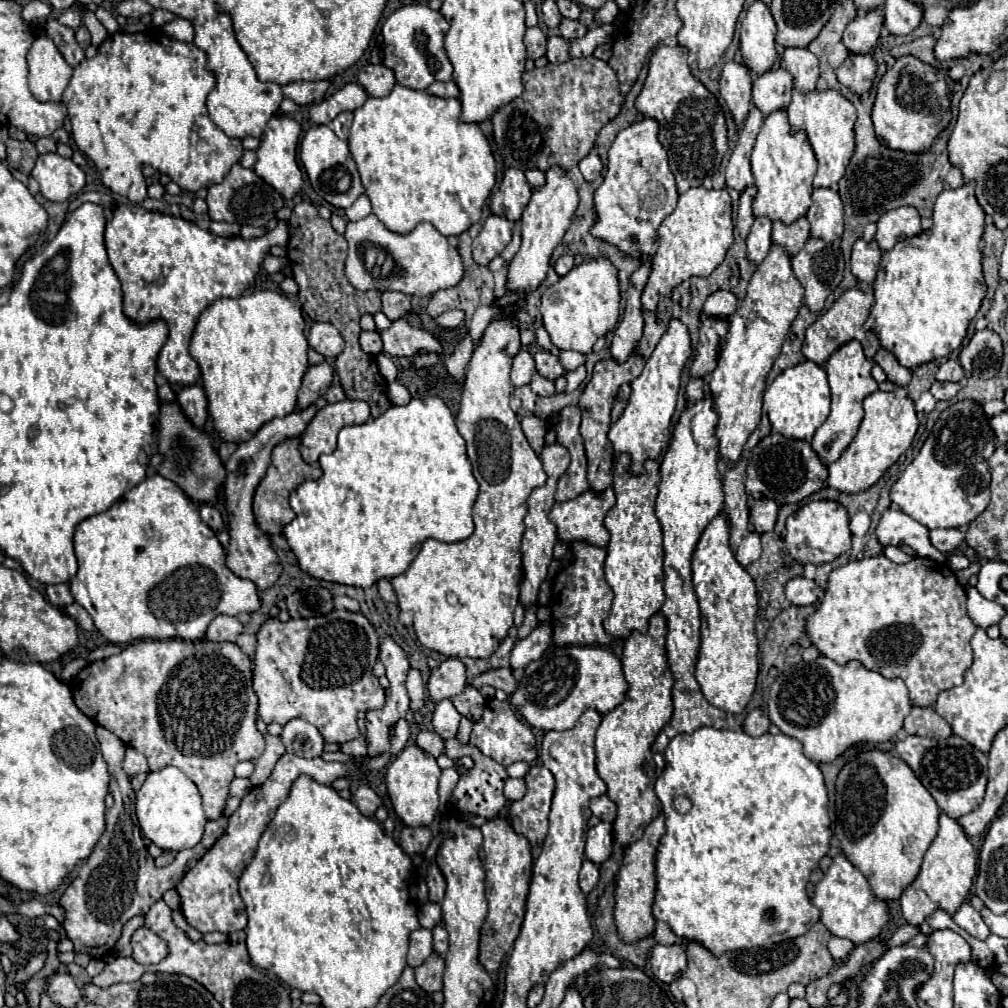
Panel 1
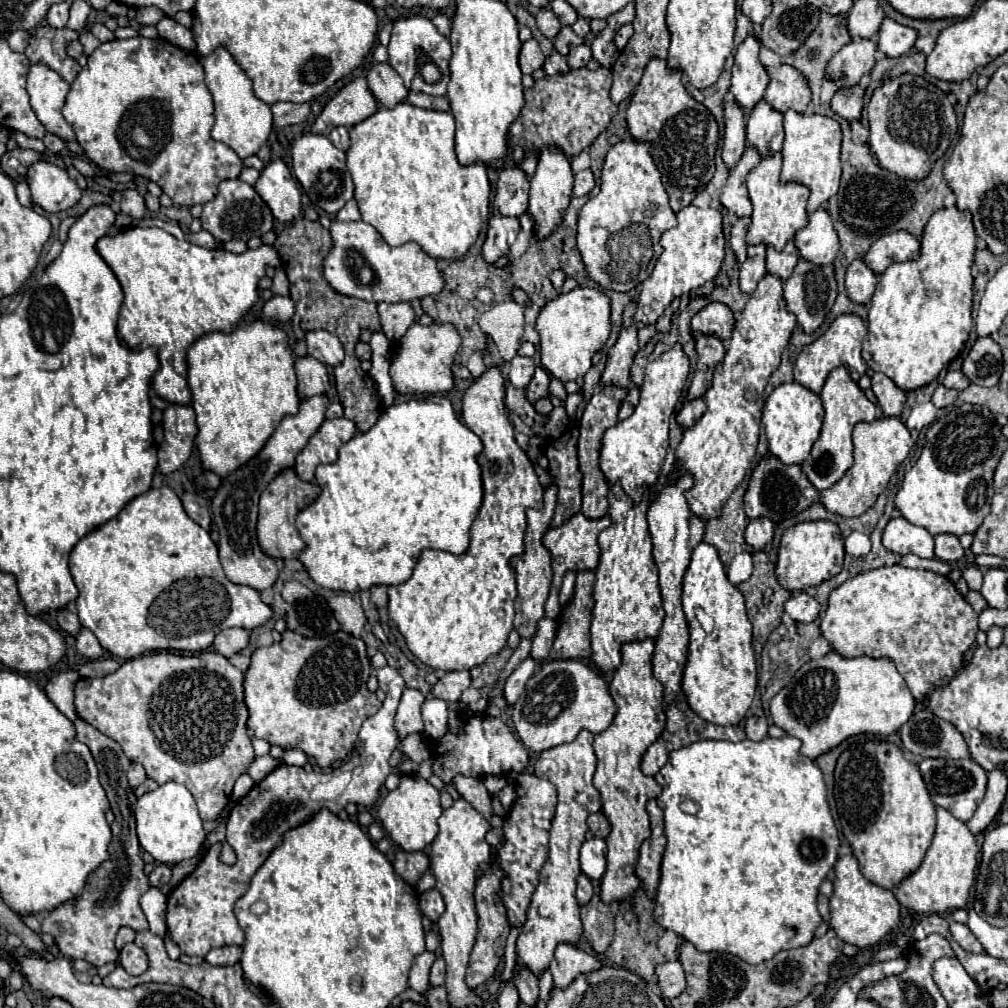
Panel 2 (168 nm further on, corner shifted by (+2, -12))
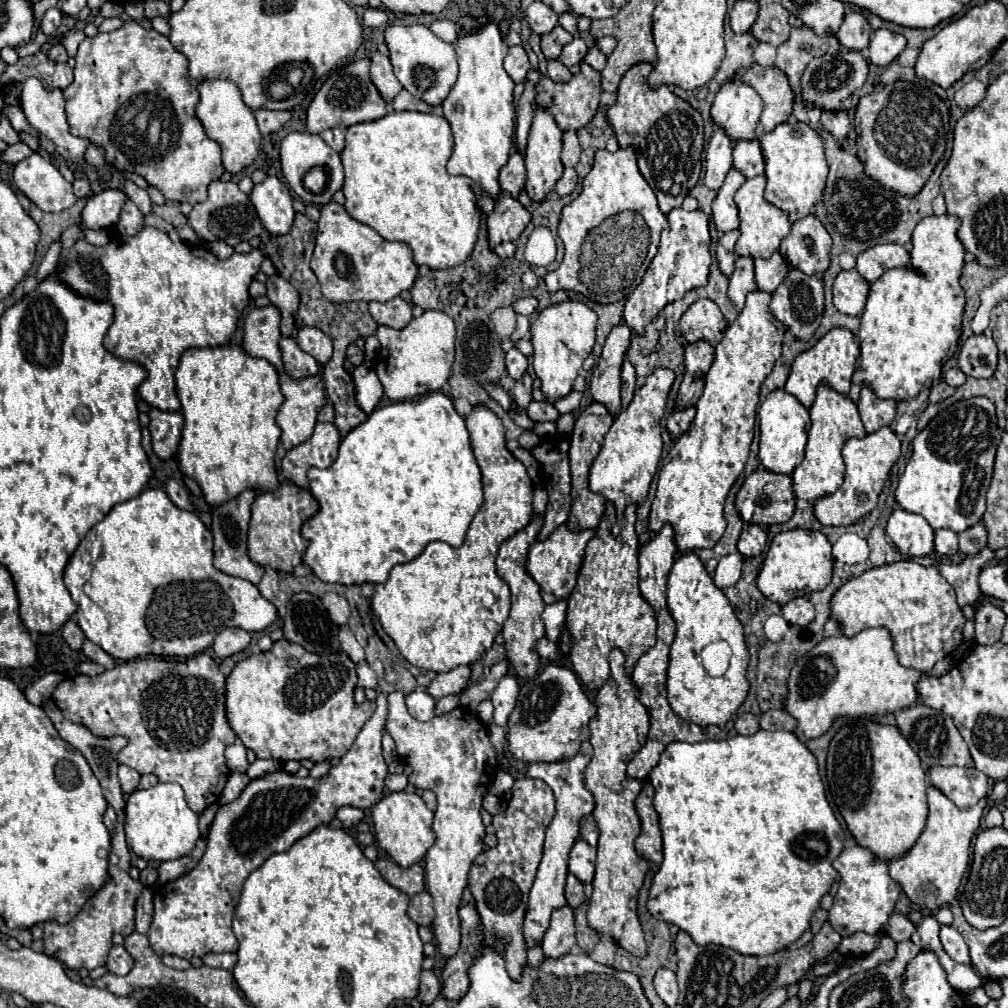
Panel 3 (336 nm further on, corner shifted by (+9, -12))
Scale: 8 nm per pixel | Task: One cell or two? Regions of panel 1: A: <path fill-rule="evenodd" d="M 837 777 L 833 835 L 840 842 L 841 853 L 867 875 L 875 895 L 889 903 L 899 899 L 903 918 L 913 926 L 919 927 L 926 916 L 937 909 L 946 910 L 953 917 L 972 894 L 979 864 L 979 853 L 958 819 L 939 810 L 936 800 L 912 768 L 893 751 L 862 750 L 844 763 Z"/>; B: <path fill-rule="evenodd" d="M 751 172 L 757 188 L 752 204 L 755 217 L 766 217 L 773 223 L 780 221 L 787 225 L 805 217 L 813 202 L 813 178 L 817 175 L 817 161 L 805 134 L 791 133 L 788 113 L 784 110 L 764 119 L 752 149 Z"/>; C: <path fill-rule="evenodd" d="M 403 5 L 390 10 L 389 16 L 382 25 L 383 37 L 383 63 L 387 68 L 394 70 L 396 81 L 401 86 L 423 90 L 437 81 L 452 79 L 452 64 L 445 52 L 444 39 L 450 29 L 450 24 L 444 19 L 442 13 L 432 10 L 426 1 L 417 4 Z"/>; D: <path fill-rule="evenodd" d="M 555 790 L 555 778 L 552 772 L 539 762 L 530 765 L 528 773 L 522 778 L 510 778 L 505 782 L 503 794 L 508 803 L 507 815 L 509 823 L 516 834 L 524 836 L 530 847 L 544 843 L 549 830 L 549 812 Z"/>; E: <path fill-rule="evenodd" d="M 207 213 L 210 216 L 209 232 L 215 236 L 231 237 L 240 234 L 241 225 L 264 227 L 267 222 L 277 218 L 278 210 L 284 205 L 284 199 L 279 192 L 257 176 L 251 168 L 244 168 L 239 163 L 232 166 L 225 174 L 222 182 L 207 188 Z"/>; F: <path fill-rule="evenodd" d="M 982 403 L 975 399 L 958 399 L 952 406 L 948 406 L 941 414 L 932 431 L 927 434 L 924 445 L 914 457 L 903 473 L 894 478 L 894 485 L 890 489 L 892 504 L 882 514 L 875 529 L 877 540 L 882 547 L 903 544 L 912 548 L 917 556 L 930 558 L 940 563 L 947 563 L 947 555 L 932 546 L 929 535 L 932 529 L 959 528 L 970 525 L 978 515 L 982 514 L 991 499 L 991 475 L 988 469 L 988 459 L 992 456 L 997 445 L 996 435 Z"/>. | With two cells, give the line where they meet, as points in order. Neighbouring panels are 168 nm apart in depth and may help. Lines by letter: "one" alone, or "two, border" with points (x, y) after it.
A: two, border (940, 810), (936, 834), (923, 853), (919, 871), (901, 892), (899, 899)
B: one
C: one
D: two, border (523, 779), (523, 795), (516, 801), (508, 804)
E: two, border (211, 221), (234, 222), (240, 225)
F: two, border (893, 505), (896, 504), (911, 517), (930, 529)

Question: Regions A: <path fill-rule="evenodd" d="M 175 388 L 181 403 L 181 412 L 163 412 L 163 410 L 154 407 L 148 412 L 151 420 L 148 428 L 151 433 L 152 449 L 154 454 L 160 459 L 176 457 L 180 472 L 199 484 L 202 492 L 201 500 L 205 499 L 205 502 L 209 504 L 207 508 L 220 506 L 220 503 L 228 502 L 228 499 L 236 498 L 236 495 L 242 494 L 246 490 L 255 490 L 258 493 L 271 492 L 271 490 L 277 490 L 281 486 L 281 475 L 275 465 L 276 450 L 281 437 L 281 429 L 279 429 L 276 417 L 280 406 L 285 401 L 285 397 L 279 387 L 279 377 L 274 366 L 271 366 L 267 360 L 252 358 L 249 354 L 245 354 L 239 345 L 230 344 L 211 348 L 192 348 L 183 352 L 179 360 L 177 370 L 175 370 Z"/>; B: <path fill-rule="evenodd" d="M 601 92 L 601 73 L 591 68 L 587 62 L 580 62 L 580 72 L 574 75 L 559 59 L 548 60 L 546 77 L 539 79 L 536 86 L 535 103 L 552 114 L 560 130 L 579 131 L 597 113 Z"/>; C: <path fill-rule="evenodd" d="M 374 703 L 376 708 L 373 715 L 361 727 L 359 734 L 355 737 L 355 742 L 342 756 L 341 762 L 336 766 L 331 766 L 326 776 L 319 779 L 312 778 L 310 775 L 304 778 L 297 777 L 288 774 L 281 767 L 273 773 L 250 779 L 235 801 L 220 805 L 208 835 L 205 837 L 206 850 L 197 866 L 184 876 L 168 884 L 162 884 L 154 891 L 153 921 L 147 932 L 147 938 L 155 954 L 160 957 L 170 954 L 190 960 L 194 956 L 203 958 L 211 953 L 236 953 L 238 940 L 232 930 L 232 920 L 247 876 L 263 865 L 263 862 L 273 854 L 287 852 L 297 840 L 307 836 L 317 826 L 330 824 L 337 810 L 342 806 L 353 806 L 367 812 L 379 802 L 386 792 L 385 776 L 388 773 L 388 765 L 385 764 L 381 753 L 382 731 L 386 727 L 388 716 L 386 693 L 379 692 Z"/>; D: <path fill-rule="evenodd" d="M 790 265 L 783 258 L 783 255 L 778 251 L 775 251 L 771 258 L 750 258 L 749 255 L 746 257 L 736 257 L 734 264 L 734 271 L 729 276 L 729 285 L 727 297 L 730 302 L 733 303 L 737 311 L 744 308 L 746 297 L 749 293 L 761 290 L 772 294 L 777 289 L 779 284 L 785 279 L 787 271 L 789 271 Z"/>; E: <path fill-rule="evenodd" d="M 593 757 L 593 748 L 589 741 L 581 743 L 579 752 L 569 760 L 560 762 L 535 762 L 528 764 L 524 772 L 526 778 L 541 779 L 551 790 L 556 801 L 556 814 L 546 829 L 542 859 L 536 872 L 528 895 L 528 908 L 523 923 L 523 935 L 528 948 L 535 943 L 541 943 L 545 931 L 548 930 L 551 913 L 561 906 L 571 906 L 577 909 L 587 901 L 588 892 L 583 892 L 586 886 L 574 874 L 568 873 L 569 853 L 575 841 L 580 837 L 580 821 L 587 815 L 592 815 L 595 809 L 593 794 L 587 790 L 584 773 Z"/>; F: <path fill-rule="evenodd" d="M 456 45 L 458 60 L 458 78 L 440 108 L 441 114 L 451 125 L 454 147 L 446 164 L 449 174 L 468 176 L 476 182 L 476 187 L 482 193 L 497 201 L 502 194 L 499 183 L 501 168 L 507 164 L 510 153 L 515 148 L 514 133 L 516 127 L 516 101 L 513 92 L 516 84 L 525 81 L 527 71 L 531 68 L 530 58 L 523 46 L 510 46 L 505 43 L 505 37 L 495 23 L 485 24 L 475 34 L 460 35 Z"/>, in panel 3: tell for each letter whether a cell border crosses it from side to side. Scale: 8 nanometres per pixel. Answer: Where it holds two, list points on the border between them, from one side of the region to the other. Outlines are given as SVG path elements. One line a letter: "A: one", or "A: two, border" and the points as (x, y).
A: two, border (181, 412), (183, 424), (178, 448), (175, 452), (176, 456)
B: two, border (573, 74), (567, 81), (554, 81), (550, 77), (546, 77)
C: one
D: two, border (754, 259), (754, 282), (758, 288)
E: two, border (568, 873), (563, 888), (566, 904)
F: two, border (508, 47), (504, 55), (503, 67), (515, 85)

